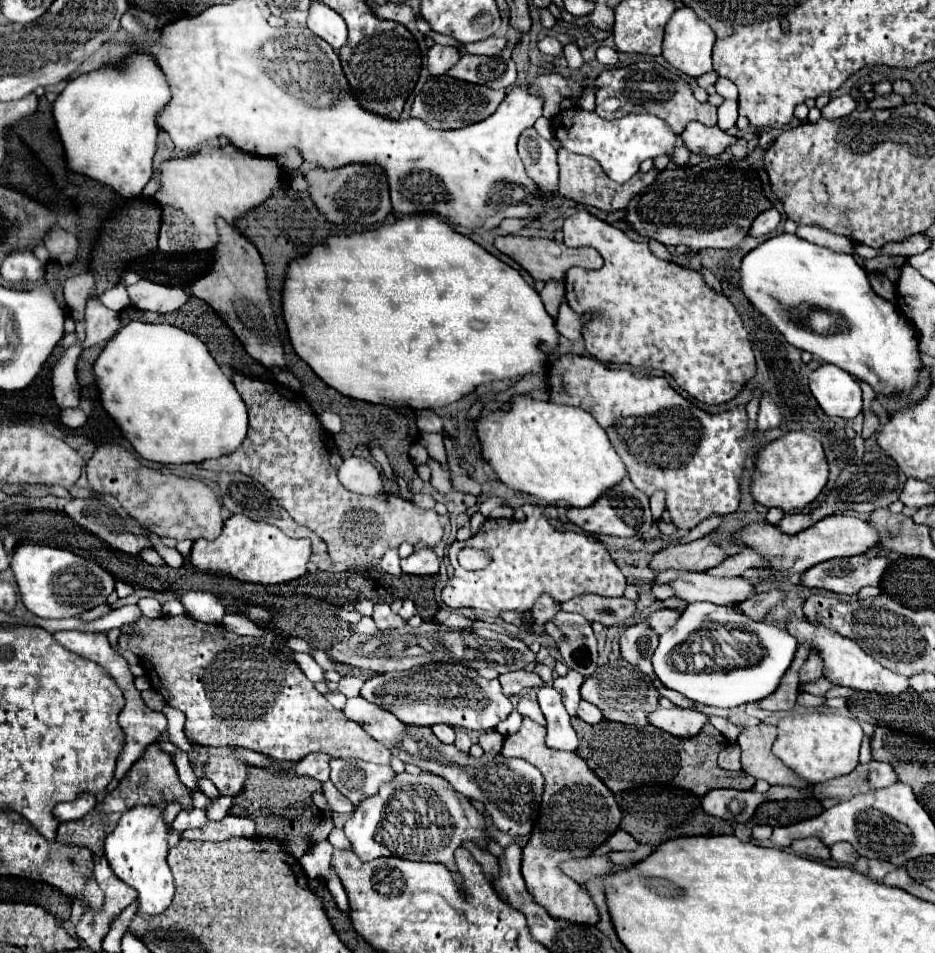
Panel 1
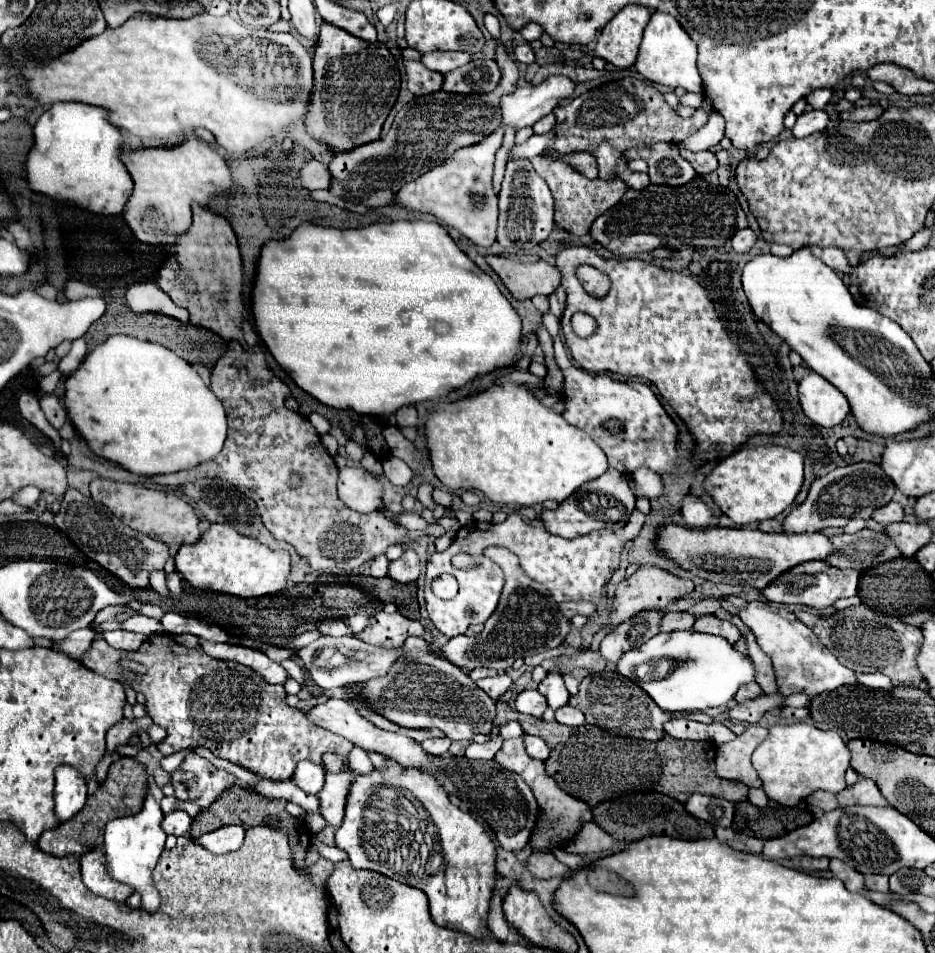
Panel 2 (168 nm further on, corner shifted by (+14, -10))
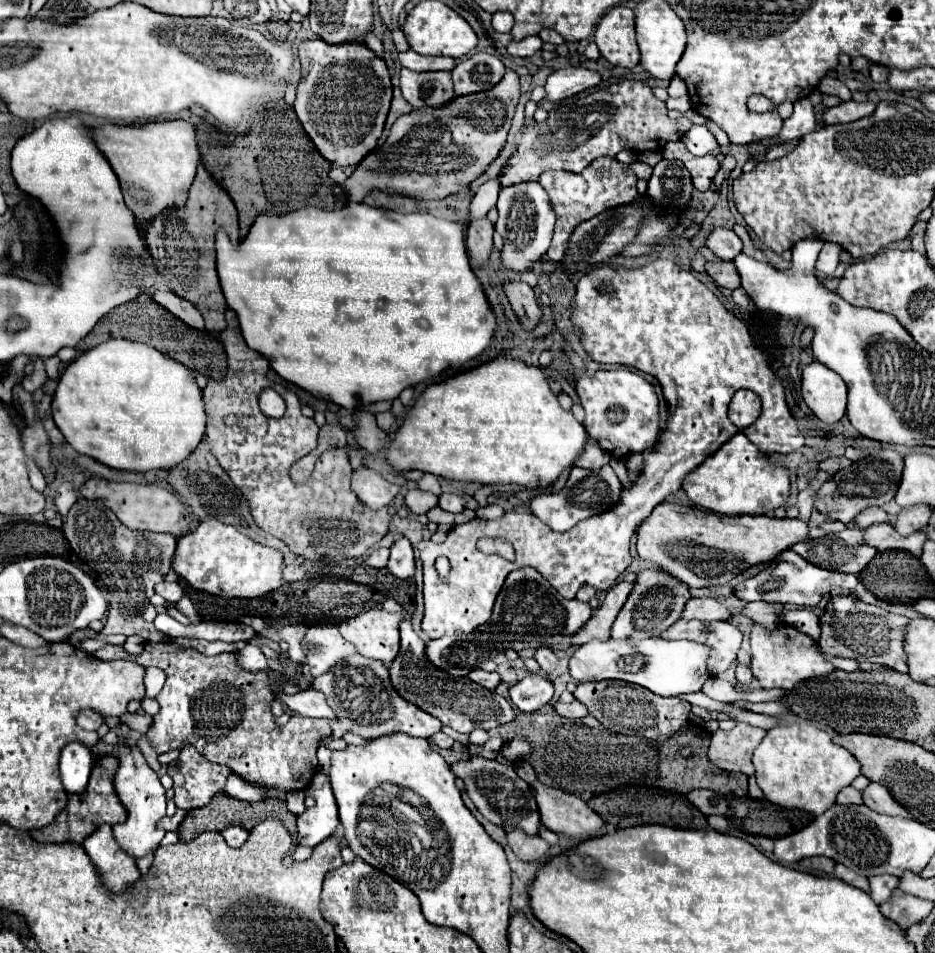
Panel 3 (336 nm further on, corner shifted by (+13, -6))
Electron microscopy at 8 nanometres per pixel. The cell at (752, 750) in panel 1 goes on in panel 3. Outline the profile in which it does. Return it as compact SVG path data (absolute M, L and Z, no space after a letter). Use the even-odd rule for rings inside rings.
M737 723L731 731L717 729L711 737L709 761L723 771L745 773L751 777L755 773L751 755L763 741L765 733L765 729L753 727L749 723Z

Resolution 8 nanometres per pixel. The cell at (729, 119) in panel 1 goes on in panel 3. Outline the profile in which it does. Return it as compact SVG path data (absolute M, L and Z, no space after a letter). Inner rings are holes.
M693 125L691 131L681 137L681 141L693 155L709 155L719 147L715 135L705 125Z

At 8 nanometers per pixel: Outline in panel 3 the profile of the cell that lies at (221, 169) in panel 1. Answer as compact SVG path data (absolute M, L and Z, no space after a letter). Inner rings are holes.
M161 121L141 127L103 125L99 129L93 129L93 139L117 173L125 195L125 205L133 211L137 221L149 223L163 211L185 205L201 159L197 131L191 123Z

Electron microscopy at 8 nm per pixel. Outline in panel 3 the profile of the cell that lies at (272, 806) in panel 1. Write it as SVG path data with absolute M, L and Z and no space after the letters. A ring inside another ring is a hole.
M223 791L217 793L217 795L211 799L209 805L199 807L199 809L193 809L193 811L187 811L187 817L185 817L183 823L179 825L179 831L177 831L177 833L179 833L179 837L181 837L183 841L193 841L195 835L201 835L201 833L205 833L205 831L223 831L223 829L227 829L227 827L231 827L231 825L239 825L239 827L245 827L247 831L251 831L259 821L269 819L269 817L279 819L279 821L285 825L285 829L291 833L293 841L297 843L297 829L295 829L297 817L295 817L291 811L287 811L285 801L279 801L279 799L263 799L263 801L259 801L259 803L249 803L249 801L233 799L233 797L229 797L227 793L223 793Z

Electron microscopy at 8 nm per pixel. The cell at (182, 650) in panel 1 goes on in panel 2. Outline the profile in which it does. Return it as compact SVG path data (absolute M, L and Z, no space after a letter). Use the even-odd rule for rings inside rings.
M102 635L94 637L94 643L90 645L90 651L82 657L82 663L110 679L126 681L136 693L142 693L146 697L146 711L152 717L156 725L166 729L166 739L160 741L156 747L166 757L172 753L178 753L182 749L196 749L206 747L216 757L226 759L230 763L236 763L260 777L266 777L270 781L286 781L294 775L296 765L304 759L312 763L322 763L322 755L326 751L340 753L342 757L348 755L348 751L354 747L348 739L326 731L322 727L316 727L314 723L308 723L308 717L304 711L296 711L286 705L284 697L286 691L282 685L270 685L262 677L258 677L252 669L232 663L232 661L220 661L208 657L200 649L186 649L178 645L174 639L166 635L152 635L138 651L120 651L110 647ZM130 657L138 663L146 665L146 675L132 675L130 671L122 671L120 659Z

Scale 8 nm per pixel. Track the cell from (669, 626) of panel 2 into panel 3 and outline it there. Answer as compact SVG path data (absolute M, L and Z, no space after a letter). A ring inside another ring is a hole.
M689 599L685 605L685 611L681 611L681 619L691 621L725 621L729 617L729 611L715 599Z

